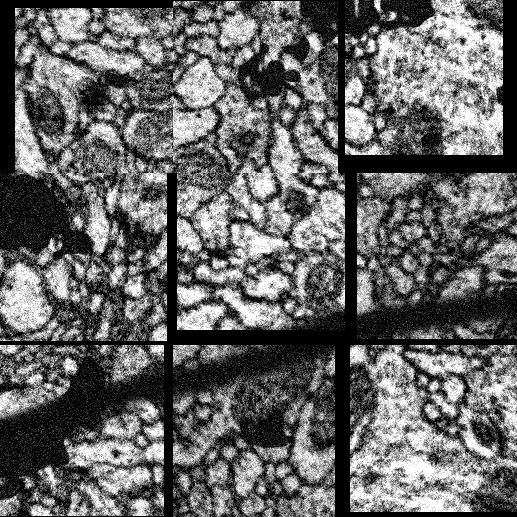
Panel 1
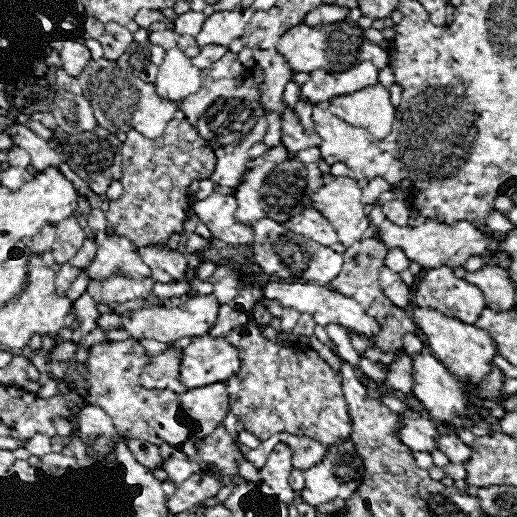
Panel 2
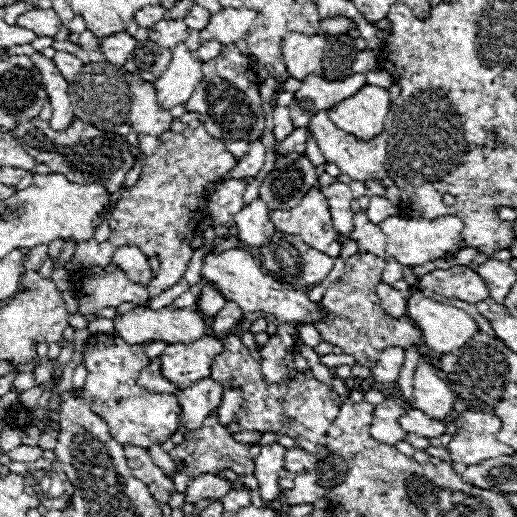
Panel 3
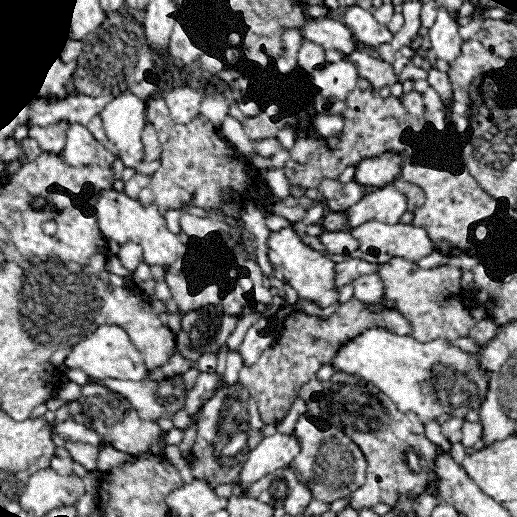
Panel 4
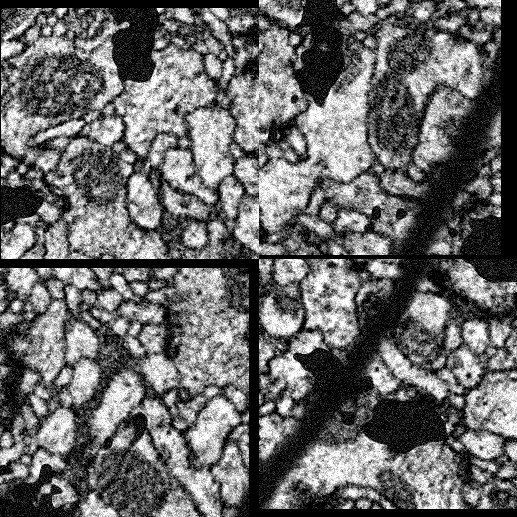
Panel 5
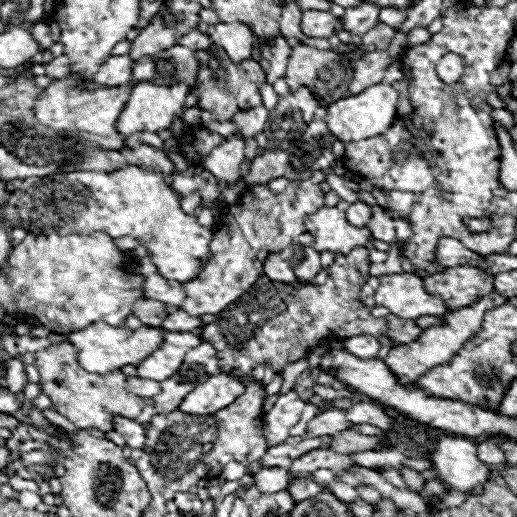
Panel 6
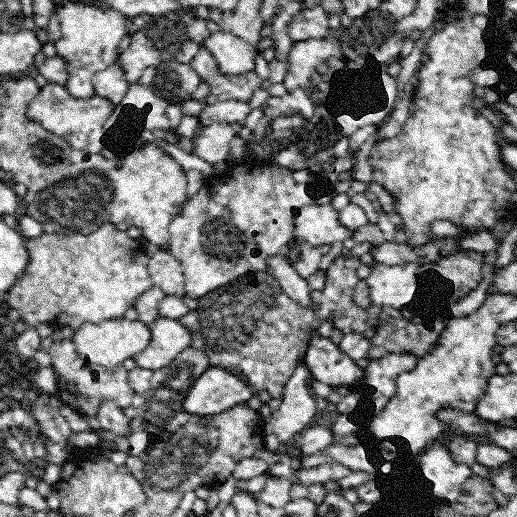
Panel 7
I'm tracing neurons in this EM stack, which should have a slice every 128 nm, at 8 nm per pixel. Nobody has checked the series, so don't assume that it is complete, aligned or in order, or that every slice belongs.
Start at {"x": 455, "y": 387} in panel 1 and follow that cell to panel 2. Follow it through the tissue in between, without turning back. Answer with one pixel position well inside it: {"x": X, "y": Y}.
{"x": 455, "y": 450}

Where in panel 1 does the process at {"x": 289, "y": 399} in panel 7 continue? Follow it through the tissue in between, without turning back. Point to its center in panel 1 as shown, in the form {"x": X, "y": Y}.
{"x": 245, "y": 472}

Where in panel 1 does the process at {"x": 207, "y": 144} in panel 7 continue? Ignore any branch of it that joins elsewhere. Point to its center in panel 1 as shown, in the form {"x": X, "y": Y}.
{"x": 247, "y": 243}

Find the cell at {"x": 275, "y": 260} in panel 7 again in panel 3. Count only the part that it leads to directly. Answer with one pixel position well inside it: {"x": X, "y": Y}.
{"x": 253, "y": 225}

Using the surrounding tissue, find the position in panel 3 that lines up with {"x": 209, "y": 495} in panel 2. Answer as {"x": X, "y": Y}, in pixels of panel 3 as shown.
{"x": 199, "y": 497}

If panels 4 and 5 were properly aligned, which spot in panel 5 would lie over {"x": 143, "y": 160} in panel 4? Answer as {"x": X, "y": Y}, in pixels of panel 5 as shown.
{"x": 222, "y": 408}

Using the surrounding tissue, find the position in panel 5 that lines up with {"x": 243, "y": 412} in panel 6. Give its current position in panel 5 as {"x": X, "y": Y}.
{"x": 118, "y": 238}

